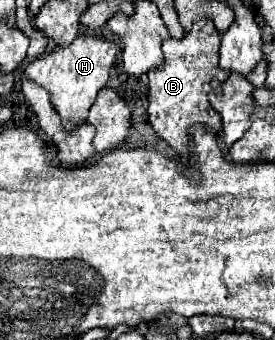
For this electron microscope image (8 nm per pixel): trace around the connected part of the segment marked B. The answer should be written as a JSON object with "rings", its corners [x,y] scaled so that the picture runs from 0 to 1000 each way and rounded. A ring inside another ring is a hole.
{"rings":[[[764,56],[705,68],[698,91],[669,97],[662,115],[596,115],[596,185],[575,203],[538,209],[538,344],[560,385],[640,438],[662,468],[684,462],[684,374],[735,362],[778,385],[800,385],[800,344],[756,303],[764,238],[785,226],[800,144],[800,97],[778,85]]]}

